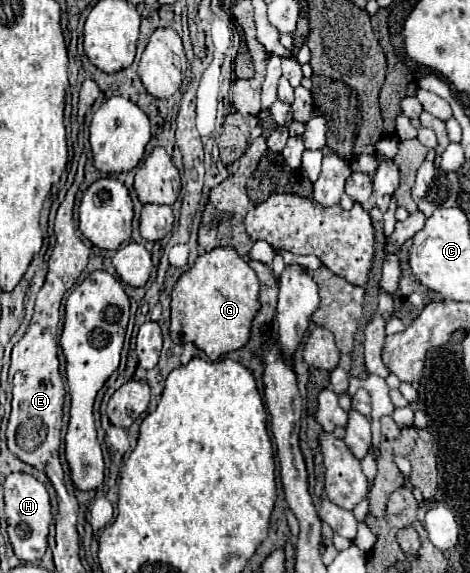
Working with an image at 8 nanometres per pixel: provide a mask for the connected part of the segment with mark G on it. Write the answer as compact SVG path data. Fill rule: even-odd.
M217 247L207 253L201 253L195 261L195 265L179 277L179 281L173 287L171 293L171 339L175 343L185 345L187 341L193 341L199 349L207 353L209 359L219 359L227 355L229 351L241 349L251 335L251 323L255 315L259 313L261 303L259 303L259 279L255 271L249 267L249 263L239 257L235 249L229 247Z

